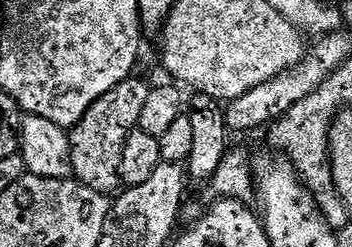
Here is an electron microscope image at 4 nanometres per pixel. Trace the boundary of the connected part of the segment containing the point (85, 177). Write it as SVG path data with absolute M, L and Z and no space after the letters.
M138 77L121 81L85 112L76 127L70 128L71 168L78 182L108 197L114 196L124 186L125 141L140 126L141 111L151 90Z

